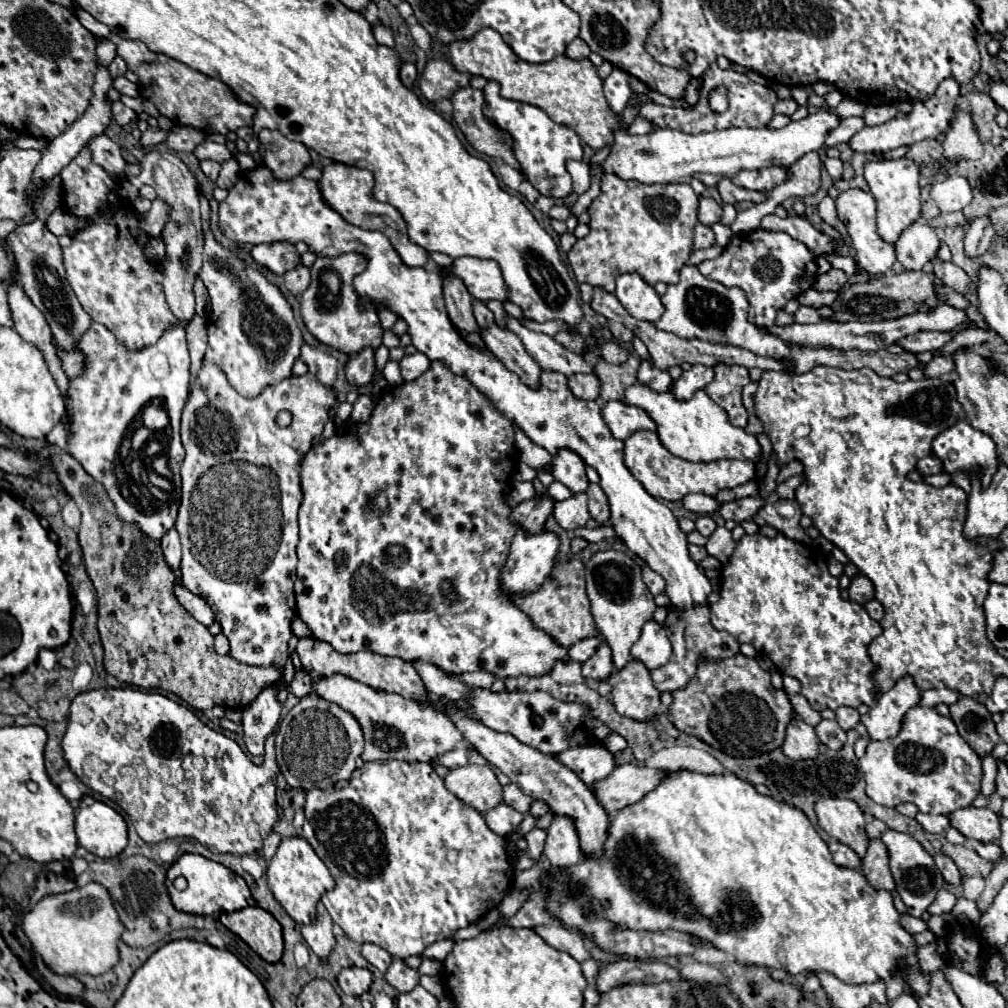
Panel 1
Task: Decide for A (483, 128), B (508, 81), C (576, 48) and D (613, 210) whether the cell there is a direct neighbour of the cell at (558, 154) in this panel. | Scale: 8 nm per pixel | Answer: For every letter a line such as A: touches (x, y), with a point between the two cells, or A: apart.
A: touches (502, 130)
B: touches (538, 108)
C: apart
D: apart

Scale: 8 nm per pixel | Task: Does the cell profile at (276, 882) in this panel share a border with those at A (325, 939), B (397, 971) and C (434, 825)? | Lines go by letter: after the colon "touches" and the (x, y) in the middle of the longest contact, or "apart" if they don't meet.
A: touches (315, 916)
B: apart
C: touches (322, 862)

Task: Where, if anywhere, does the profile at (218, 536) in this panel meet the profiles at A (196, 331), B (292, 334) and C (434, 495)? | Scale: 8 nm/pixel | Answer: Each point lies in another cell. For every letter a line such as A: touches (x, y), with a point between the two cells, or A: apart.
A: touches (197, 374)
B: touches (235, 388)
C: touches (298, 529)

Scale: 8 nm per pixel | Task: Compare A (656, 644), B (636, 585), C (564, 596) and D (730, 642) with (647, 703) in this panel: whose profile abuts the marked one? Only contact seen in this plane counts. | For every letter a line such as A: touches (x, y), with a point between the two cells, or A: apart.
A: touches (642, 663)
B: touches (625, 666)
C: apart
D: touches (654, 683)

